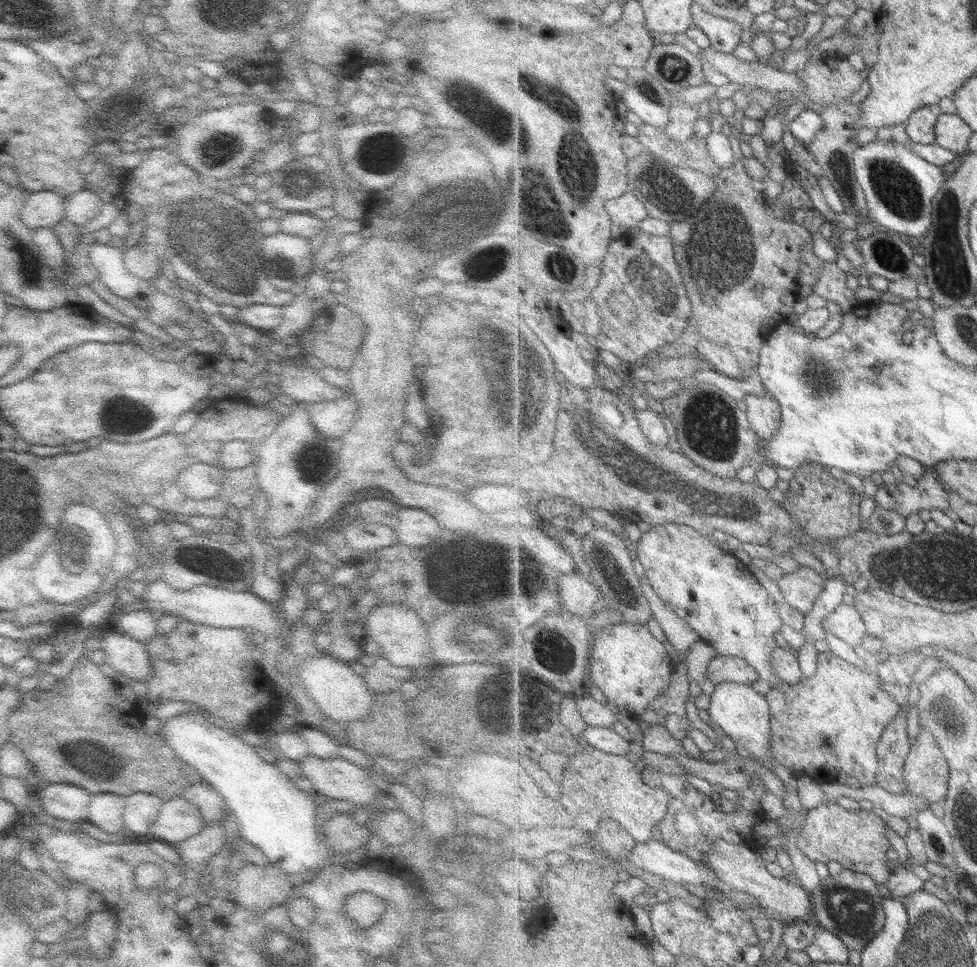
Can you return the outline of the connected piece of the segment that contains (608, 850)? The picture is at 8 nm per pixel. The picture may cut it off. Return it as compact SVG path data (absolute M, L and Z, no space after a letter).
M603 819L595 835L605 854L611 854L609 857L620 865L627 861L627 856L637 844L627 831L616 820Z

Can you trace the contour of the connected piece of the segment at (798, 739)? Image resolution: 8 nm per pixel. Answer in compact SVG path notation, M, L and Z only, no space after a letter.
M831 652L819 656L819 667L813 676L803 679L799 685L784 683L773 686L766 694L772 715L772 735L770 736L770 755L781 767L789 768L796 774L823 782L834 782L839 774L855 778L860 788L875 786L880 772L878 744L883 730L891 724L901 706L881 688L877 672L861 672L855 666L847 666L839 656Z

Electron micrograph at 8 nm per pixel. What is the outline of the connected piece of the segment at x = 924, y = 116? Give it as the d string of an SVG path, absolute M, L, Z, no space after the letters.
M937 104L919 108L907 119L906 134L910 140L919 144L936 142L936 124L940 118L941 108Z

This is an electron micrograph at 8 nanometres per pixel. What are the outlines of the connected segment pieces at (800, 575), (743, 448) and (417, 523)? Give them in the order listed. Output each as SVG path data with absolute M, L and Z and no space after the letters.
M799 567L795 572L786 574L779 580L779 592L783 592L785 600L791 606L797 606L803 614L811 612L815 600L825 590L827 579L819 574L819 570L811 567Z
M699 381L660 403L663 415L680 443L680 450L706 471L718 477L735 479L739 468L745 465L773 466L764 453L760 437L752 430L746 408L731 398L718 384Z
M401 507L394 531L397 543L404 544L409 548L421 548L439 534L439 526L428 512L418 508Z

